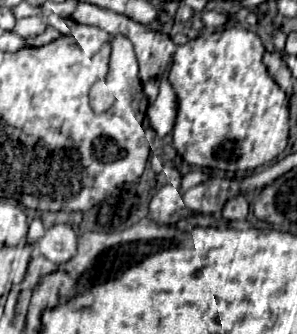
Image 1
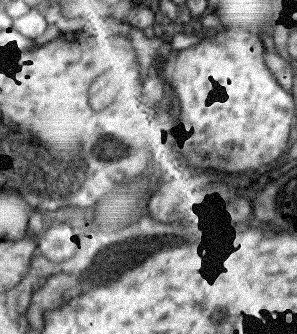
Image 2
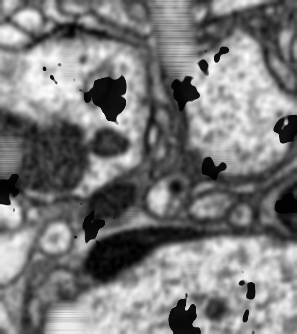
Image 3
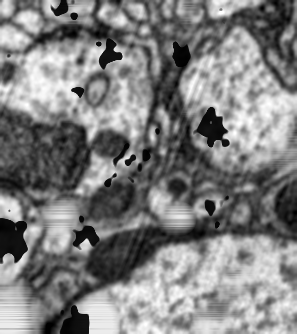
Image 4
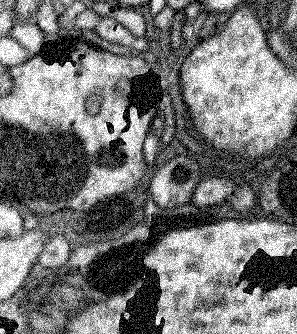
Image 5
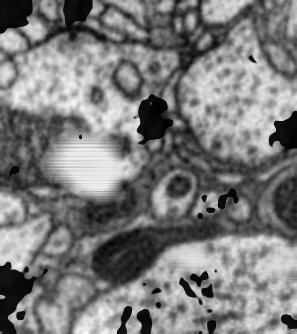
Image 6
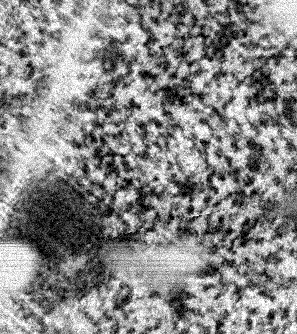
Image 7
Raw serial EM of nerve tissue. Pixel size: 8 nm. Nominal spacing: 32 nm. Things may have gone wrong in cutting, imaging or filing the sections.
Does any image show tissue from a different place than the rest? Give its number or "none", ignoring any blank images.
7

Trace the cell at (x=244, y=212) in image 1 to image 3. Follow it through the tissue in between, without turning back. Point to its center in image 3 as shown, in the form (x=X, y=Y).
(x=241, y=217)

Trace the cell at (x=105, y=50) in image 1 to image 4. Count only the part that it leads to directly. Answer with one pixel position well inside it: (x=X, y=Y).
(x=98, y=86)

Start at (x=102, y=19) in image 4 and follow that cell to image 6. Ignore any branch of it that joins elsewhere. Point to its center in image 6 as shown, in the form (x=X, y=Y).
(x=112, y=18)

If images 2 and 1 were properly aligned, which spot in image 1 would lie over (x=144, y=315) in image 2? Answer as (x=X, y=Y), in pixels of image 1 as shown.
(x=145, y=317)

